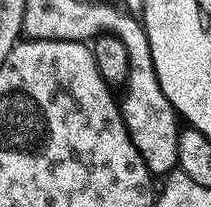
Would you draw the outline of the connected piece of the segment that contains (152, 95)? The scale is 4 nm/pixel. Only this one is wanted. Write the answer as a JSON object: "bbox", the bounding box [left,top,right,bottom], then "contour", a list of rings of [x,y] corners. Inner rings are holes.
{"bbox":[120,42,180,176],"contour":[[[130,42],[126,47],[130,57],[130,76],[124,87],[126,95],[120,98],[122,119],[132,144],[136,144],[151,175],[165,176],[178,166],[177,140],[180,120],[168,96],[164,96],[160,88],[150,46],[134,46],[134,42]]]}

